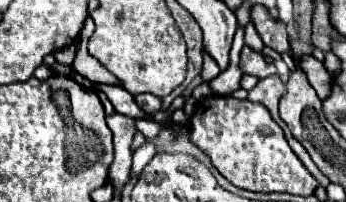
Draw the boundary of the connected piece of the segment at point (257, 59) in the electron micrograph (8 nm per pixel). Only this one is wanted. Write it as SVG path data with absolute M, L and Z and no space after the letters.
M244 45L244 49L242 49L240 65L242 65L242 71L244 71L244 73L256 75L256 77L260 77L260 79L276 73L276 67L274 67L274 65L268 65L268 63L264 61L264 57L262 57L258 51L250 49L248 45Z

